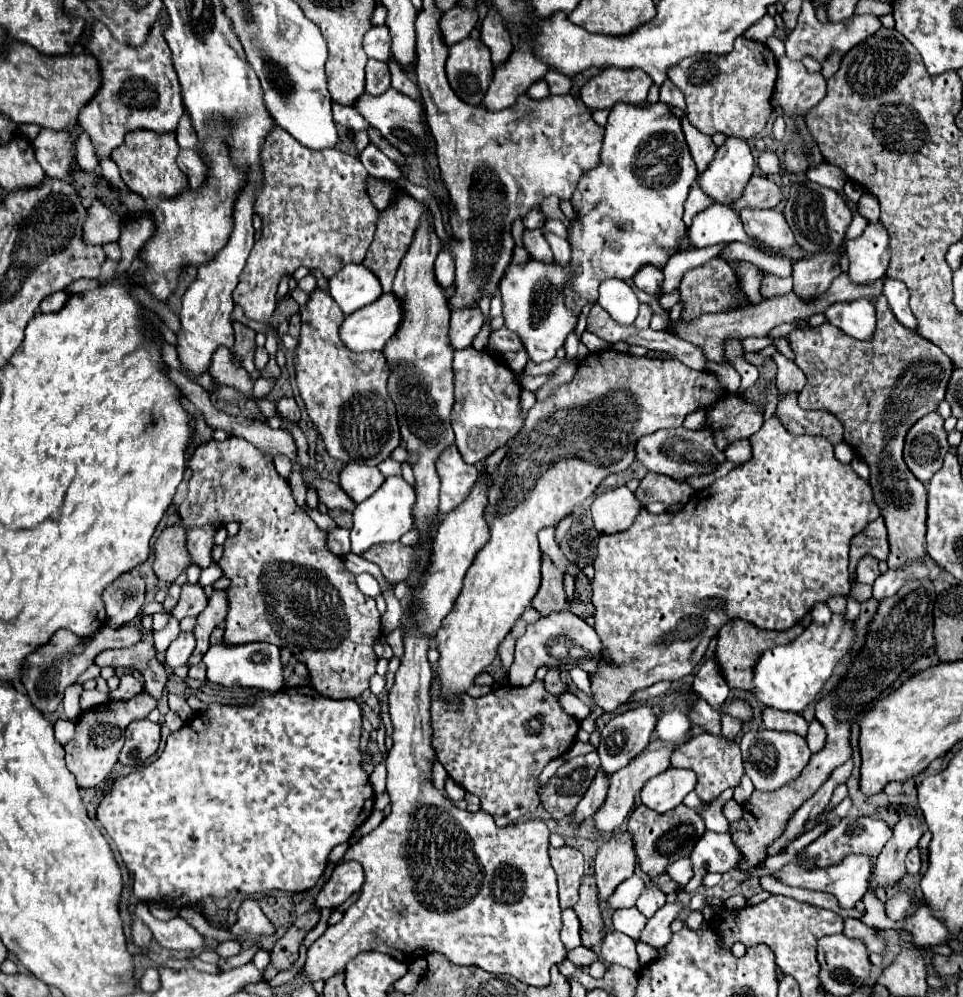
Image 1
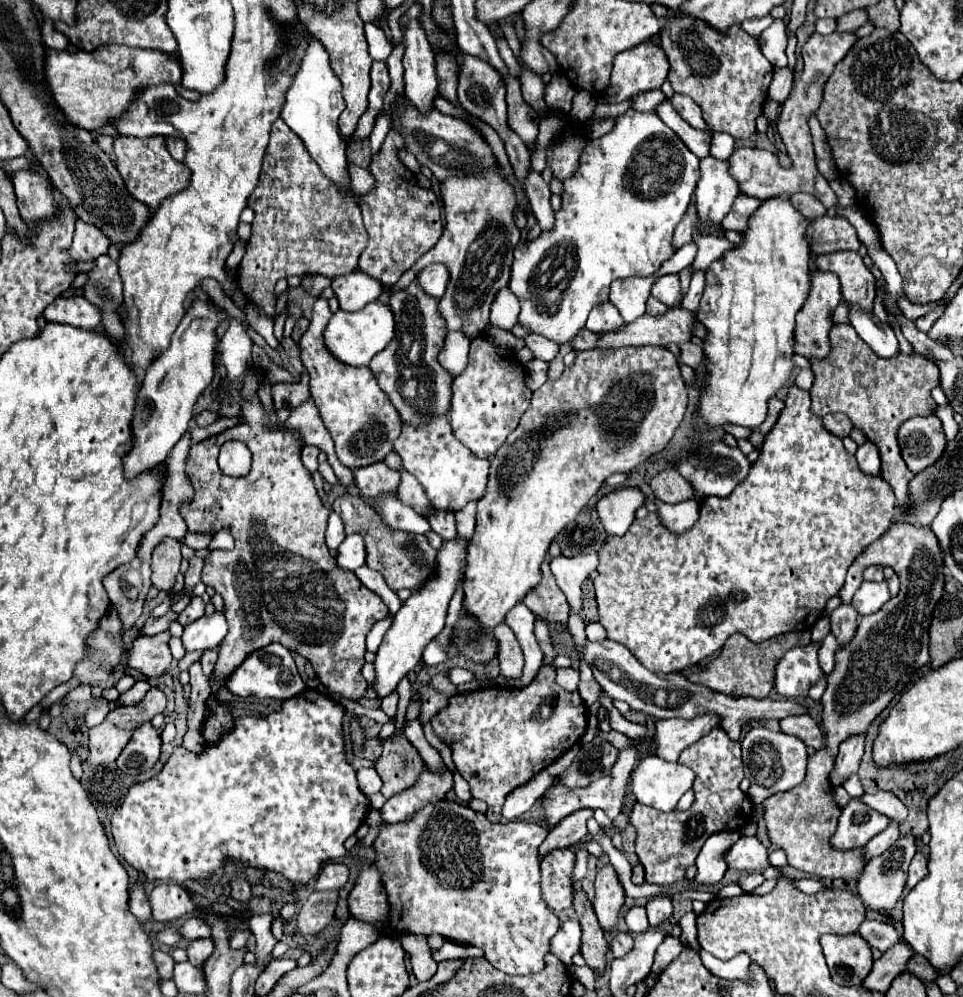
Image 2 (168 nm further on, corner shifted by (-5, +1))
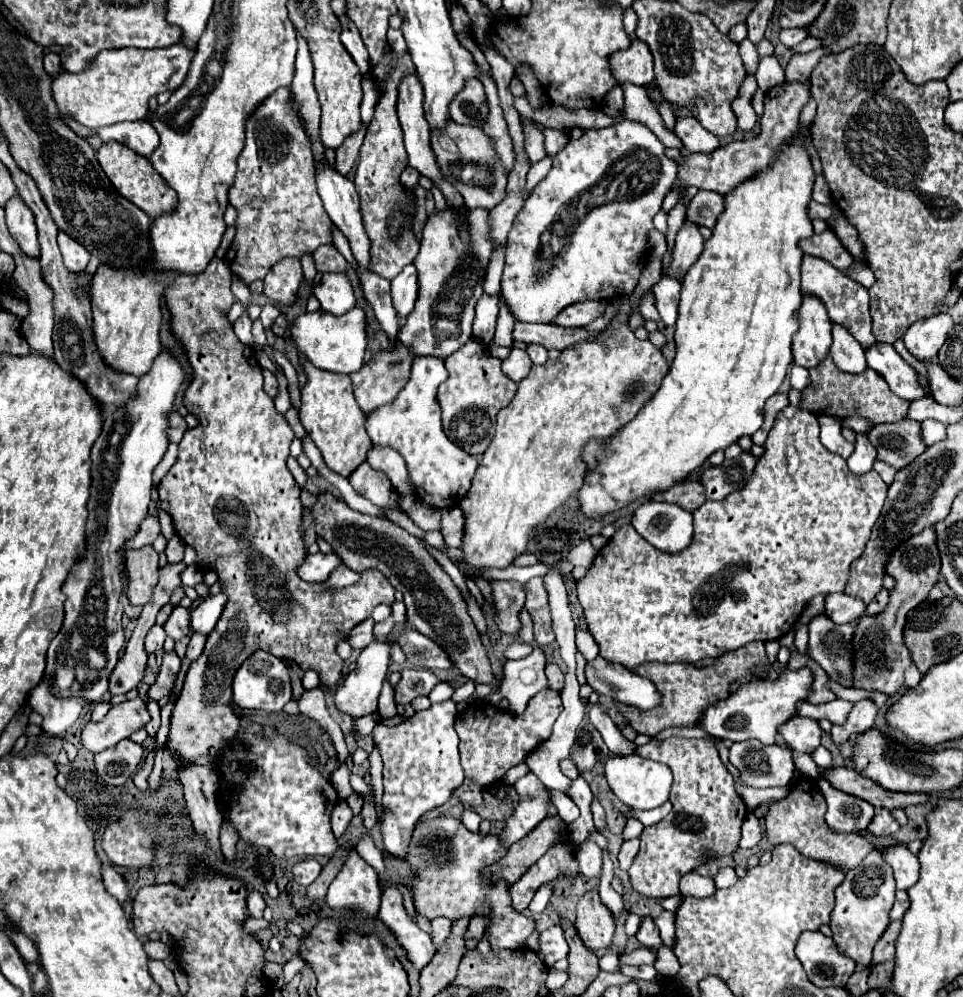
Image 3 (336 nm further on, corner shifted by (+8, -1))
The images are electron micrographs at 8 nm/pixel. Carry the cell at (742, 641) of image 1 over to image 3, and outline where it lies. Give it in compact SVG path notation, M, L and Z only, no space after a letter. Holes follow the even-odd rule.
M754 642L754 644L746 644L738 650L724 652L716 658L716 662L712 666L704 666L704 668L696 668L694 664L686 664L686 662L642 664L642 668L638 668L634 672L638 672L640 676L646 676L648 680L652 680L656 684L656 688L660 688L662 708L656 708L656 710L650 710L650 712L638 712L636 708L626 708L624 704L618 704L618 706L620 706L622 714L628 718L630 726L640 734L654 736L668 726L696 726L698 716L704 712L706 706L718 702L718 700L724 700L732 694L730 686L736 680L754 676L752 674L754 666L760 666L766 672L770 670L770 660L766 658L766 652L764 652L764 642Z

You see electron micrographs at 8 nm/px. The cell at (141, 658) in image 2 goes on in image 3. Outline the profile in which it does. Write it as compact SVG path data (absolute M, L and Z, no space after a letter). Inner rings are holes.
M154 624L146 636L146 654L156 654L162 650L162 644L164 644L164 638L166 638L166 632L162 626Z

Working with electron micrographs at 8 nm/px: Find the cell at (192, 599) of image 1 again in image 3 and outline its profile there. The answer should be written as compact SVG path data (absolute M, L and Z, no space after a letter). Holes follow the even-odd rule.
M176 606L170 618L166 620L164 630L174 640L180 640L182 636L186 636L190 632L190 610L184 606Z

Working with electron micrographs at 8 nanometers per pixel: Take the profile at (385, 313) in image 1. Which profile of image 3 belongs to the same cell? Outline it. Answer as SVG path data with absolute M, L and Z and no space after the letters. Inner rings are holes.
M352 308L342 316L334 316L330 312L306 312L302 314L294 326L292 336L296 340L296 348L304 354L316 368L338 372L338 374L352 374L364 364L364 354L368 346L368 332L366 332L366 312L362 308Z

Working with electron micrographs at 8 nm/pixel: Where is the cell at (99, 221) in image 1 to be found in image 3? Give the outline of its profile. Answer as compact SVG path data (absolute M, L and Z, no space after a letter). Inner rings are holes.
M66 232L58 234L58 246L62 250L64 266L70 268L70 272L82 272L90 260L90 252L78 244L74 238L70 238Z

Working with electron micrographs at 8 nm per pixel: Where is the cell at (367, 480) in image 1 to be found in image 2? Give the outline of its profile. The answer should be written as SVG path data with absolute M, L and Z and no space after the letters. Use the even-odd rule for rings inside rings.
M385 462L371 464L367 468L357 468L355 472L355 484L365 496L379 496L387 492L397 492L401 474L397 470L391 470L385 466Z

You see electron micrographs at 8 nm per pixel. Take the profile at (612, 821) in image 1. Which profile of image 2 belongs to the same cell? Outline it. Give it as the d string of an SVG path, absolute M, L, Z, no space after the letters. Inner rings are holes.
M703 714L693 720L683 720L683 718L659 720L655 734L657 740L655 756L669 762L677 762L683 748L695 744L701 736L705 736L711 728L717 726L721 726L717 714Z

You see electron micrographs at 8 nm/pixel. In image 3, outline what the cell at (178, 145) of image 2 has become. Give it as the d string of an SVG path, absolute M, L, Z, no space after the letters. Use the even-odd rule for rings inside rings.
M136 120L136 122L118 122L112 126L104 126L98 128L96 134L100 136L102 142L120 142L128 148L132 148L134 152L150 158L152 152L158 148L160 144L160 136L158 132L146 122L146 120Z

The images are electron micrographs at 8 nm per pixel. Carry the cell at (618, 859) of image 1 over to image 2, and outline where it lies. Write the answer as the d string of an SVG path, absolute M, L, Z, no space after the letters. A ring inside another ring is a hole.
M611 864L599 870L595 880L595 898L593 898L593 910L595 916L605 932L611 932L617 924L617 916L623 908L625 890L621 882L617 880L617 872Z

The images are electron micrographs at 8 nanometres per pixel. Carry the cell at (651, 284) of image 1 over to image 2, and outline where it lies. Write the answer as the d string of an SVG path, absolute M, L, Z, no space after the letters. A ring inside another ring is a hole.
M669 274L669 276L657 278L657 282L653 284L651 294L655 294L655 298L659 298L669 308L681 308L683 294L681 294L681 286L679 286L677 274Z

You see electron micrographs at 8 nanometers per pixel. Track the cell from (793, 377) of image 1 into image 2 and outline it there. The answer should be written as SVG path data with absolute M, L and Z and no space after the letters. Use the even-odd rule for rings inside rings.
M789 386L785 408L783 408L777 424L773 426L773 430L767 434L761 454L759 454L757 462L751 466L751 472L745 478L745 482L741 482L727 498L717 498L717 496L703 498L701 500L701 518L693 526L693 530L687 530L685 534L679 534L679 536L671 534L661 526L659 516L649 514L643 520L635 520L625 536L619 536L619 538L609 536L607 542L601 546L601 550L599 550L601 562L597 568L599 578L593 580L595 598L597 598L597 606L599 606L599 622L607 630L609 640L617 640L617 642L625 644L627 650L635 658L639 658L639 662L645 668L649 668L651 672L667 674L667 672L685 670L691 664L699 664L707 656L721 650L725 640L733 634L743 634L751 642L763 642L763 640L769 640L783 632L811 630L815 626L817 618L821 616L821 612L825 610L827 600L833 598L841 590L841 586L845 582L847 568L853 564L853 560L871 542L875 542L879 536L883 536L889 530L891 520L893 520L893 510L895 510L895 494L893 494L891 486L881 476L863 474L857 466L855 456L847 454L847 450L843 448L841 438L837 438L829 430L825 430L821 424L821 418L811 414L809 406L811 406L809 394L805 390L799 390L797 386Z

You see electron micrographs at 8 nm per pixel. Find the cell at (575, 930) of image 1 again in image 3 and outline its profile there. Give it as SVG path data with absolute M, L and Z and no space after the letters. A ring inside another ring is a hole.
M558 924L544 930L538 938L538 958L546 966L552 966L554 962L558 962L566 956L568 956L568 942L564 938L564 930Z

